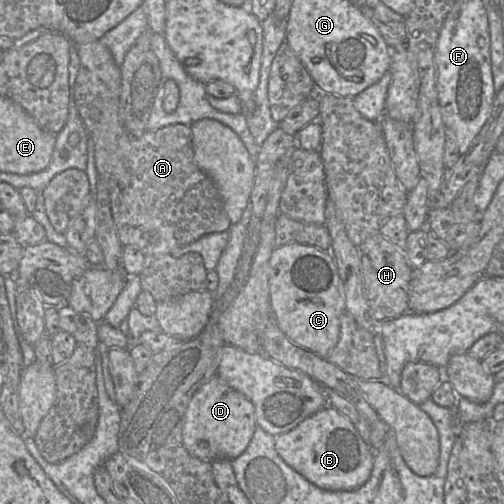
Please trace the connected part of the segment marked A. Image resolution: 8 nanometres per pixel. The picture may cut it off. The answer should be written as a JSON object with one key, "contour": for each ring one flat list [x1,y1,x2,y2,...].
{"contour":[[99,40,91,43,76,45,80,58,80,69,76,78,74,87,75,103,79,115,91,137,94,146,94,160,99,180,105,182,109,189,112,217,116,225,120,242,123,246,132,245,138,248,146,257,159,254,170,254,175,248,190,244,202,236,229,230,232,223,224,208,222,197,212,179,196,164,194,160,194,151,192,143,192,131,189,125,173,124,162,127,156,131,146,131,141,137,133,138,125,130,119,117,120,89,121,89,121,69,111,54,110,50]]}

